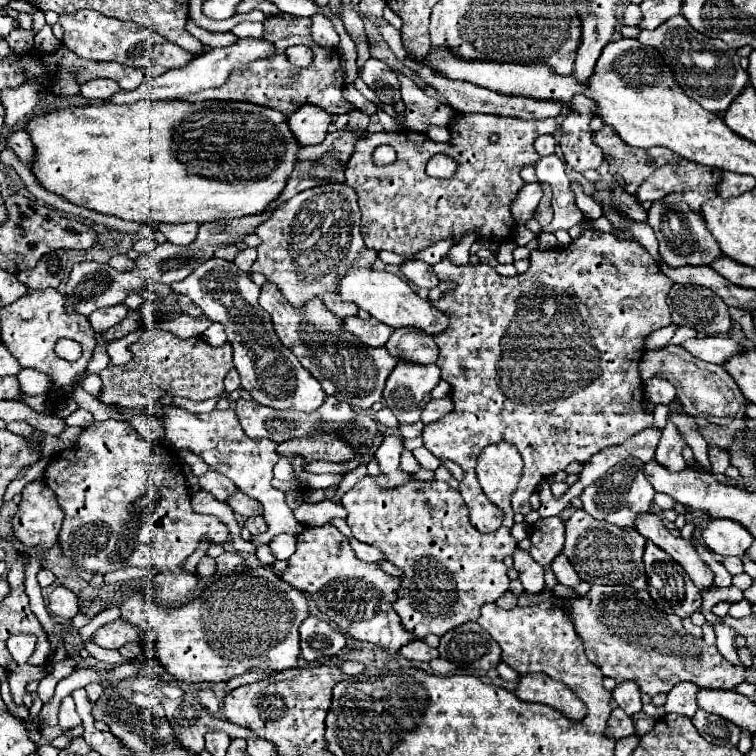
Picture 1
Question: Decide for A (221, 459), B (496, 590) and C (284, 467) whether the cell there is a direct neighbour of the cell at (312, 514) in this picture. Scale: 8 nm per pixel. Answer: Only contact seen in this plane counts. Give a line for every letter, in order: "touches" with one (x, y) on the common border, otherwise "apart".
A: touches (297, 519)
B: touches (344, 508)
C: apart

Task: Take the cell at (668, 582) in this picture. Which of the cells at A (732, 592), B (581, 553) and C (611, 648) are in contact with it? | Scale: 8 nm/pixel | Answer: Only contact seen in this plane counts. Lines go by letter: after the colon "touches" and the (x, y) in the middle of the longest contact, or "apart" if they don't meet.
A: touches (702, 601)
B: touches (644, 565)
C: touches (659, 607)

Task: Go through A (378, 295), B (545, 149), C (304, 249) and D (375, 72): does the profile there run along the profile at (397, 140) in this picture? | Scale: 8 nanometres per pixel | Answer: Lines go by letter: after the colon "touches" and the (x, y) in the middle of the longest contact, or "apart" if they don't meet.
A: apart
B: touches (534, 141)
C: touches (360, 218)
D: apart

